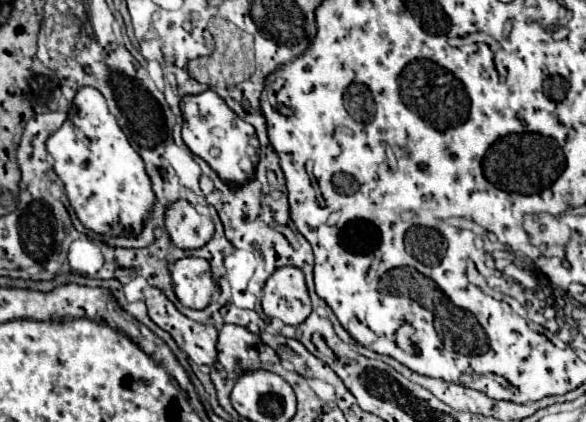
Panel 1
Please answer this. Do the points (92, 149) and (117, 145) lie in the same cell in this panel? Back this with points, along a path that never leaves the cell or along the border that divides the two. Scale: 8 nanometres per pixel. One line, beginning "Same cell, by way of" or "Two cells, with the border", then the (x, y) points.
Same cell, by way of (118, 150)

